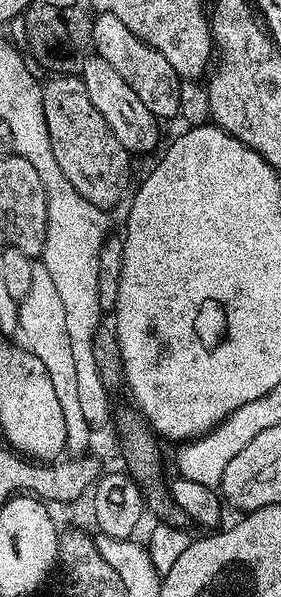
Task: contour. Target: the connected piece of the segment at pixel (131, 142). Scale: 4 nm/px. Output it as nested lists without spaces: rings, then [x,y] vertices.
[[[97,55],[87,57],[80,76],[84,87],[88,87],[88,99],[92,99],[92,107],[104,115],[104,123],[112,127],[112,135],[120,139],[130,154],[146,153],[157,147],[159,118],[154,117],[144,103],[140,103],[140,95],[136,95],[136,91],[124,83],[121,75],[104,58]]]

